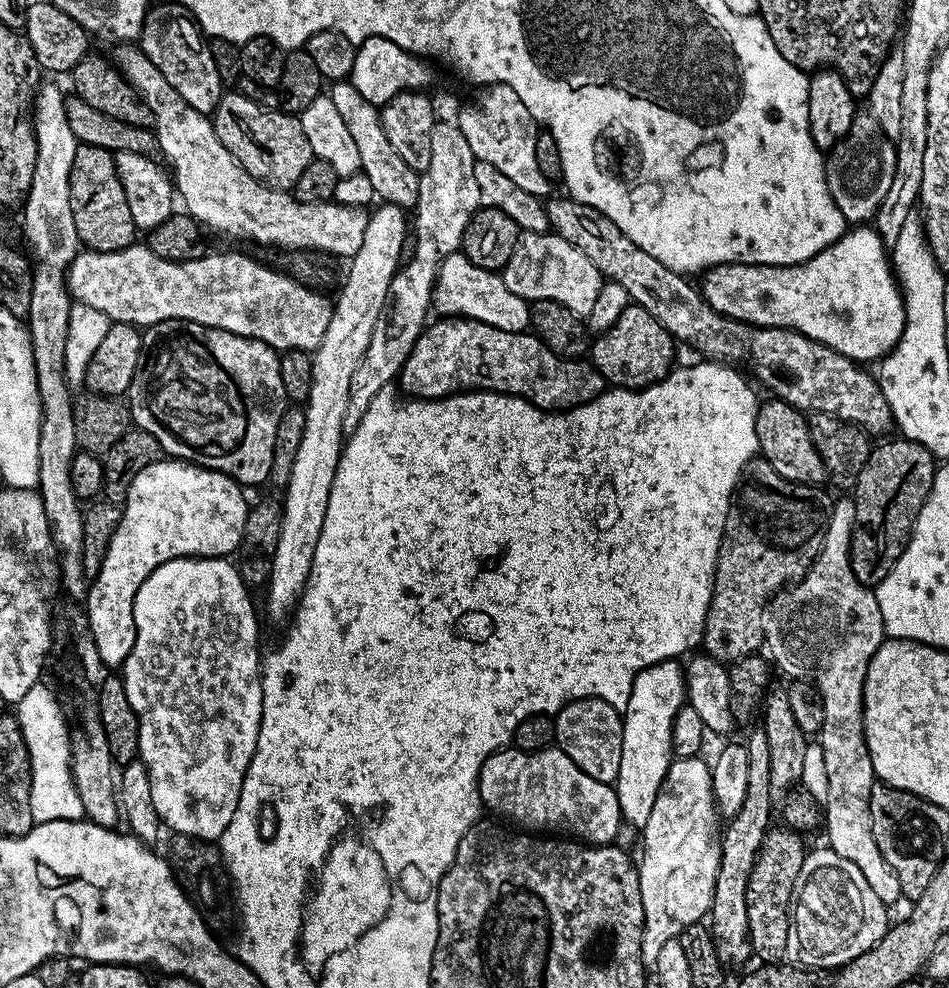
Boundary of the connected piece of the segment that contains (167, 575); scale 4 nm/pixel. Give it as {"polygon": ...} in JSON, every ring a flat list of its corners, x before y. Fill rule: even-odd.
{"polygon":[[185,558,171,560,158,566,138,586,138,594,134,598,134,626,136,637,134,646,122,665,122,675,126,686,126,698,130,698,130,706,134,706,134,714,138,714,140,723,140,754,138,759,144,763,150,774,150,791,154,797,154,810,158,810,161,821,173,829,173,833,181,836,197,836,199,840,219,841,220,836,230,826,230,818,234,818,234,810,238,806,238,798,242,794,242,782,246,778,246,770,256,753,258,730,262,718,262,651,260,652,260,628,256,625,256,612,252,609,252,600,248,597,249,585,240,576,239,567,231,564,228,558]]}

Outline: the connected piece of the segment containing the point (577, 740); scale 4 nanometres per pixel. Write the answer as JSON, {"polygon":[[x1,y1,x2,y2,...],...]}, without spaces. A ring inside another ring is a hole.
{"polygon":[[596,697,572,700,555,713,555,743,581,770,603,784,615,783,622,758,621,713]]}

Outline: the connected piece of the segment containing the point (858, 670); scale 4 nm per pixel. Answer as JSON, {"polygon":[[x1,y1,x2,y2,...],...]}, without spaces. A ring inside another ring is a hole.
{"polygon":[[837,499,832,521,824,539,824,549,804,577,773,596,764,621,764,638,771,663,775,667,777,664,793,681,809,681,820,692,822,698,824,721,818,733,818,743,822,746,826,758,828,799,822,804,822,824,825,829,828,827,827,847,842,854,846,862,854,862,854,866,862,870,862,878,866,878,870,890,878,894,878,898,885,906,892,906,895,900,901,899,898,874,890,870,890,862,882,858,882,850,878,850,878,842,874,842,874,830,870,818,870,794,876,780,876,771,872,769,872,759,864,737,866,670,870,666,870,658,884,643,886,633,882,622,882,610,878,610,875,591,871,587,860,584,858,578,854,578,850,553,852,528,855,524,855,499]]}

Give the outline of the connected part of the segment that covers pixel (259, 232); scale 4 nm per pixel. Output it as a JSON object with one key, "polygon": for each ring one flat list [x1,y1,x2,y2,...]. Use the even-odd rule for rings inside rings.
{"polygon":[[124,42,116,46,110,56,154,114,156,143,162,156,164,152,165,158,172,163,170,172,174,177,174,188,188,207,185,208,187,215,193,216,205,229,213,228,236,240,253,240,256,244,284,248,280,250,307,250,317,254,333,252,343,258,358,254,358,246,362,246,368,225,369,213,364,208,335,202,304,204,291,191,272,188,261,180,255,180,236,161,234,154,222,146,211,119,187,104,140,47]]}

